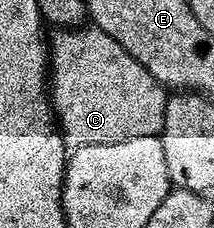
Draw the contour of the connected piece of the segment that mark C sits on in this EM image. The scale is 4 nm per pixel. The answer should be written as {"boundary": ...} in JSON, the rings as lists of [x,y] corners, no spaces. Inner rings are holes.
{"boundary":[[[63,27],[52,32],[55,34],[50,34],[49,37],[49,96],[64,141],[67,142],[68,146],[74,147],[76,145],[96,145],[97,143],[121,143],[125,139],[137,139],[141,135],[159,136],[163,132],[163,120],[165,119],[165,107],[168,98],[164,86],[155,81],[153,75],[149,75],[149,71],[145,71],[145,67],[141,67],[141,63],[137,63],[137,59],[133,59],[133,55],[129,55],[129,51],[125,51],[125,47],[121,47],[121,43],[117,43],[109,35],[105,35],[105,31],[94,27],[83,28]]]}

